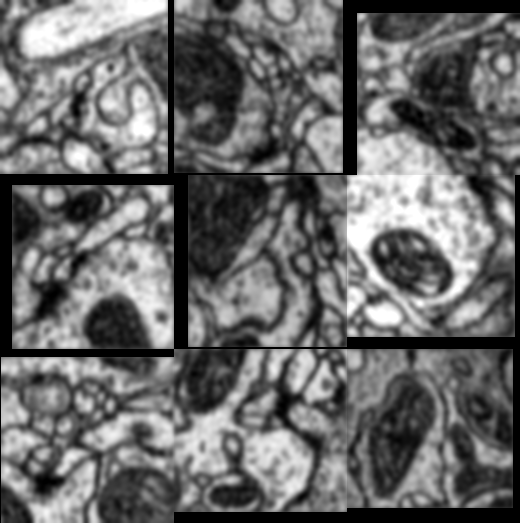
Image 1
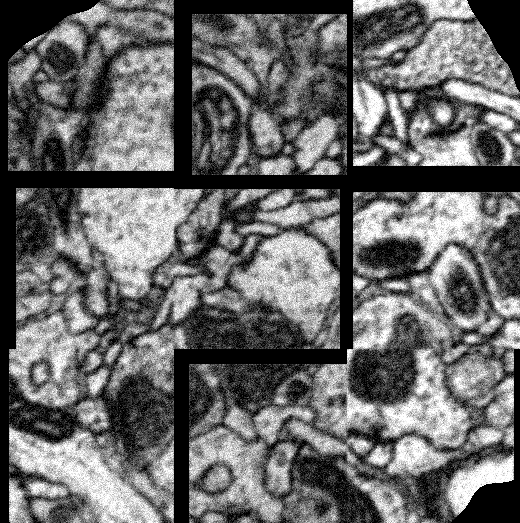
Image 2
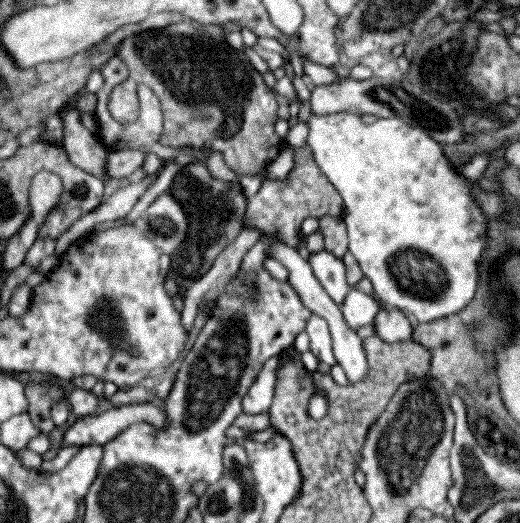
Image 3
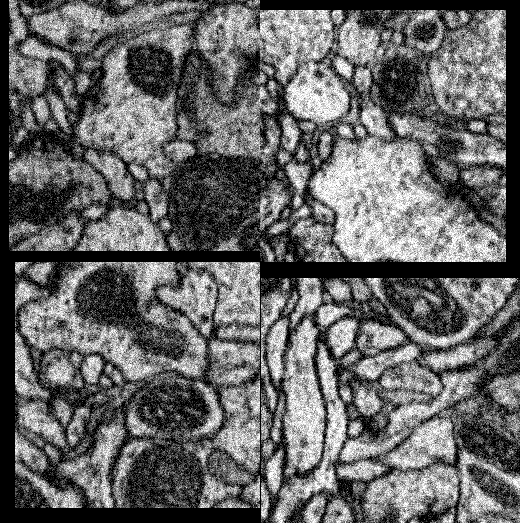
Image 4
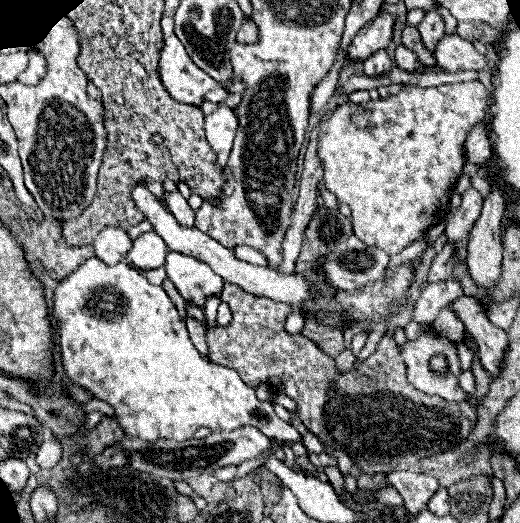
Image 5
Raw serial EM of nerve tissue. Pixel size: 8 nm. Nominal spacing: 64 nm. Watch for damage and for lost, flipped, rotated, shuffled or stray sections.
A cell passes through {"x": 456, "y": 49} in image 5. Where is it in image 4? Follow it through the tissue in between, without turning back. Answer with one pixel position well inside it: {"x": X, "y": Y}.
{"x": 35, "y": 417}

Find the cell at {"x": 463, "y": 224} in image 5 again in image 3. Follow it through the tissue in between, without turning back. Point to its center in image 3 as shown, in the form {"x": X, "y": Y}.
{"x": 43, "y": 248}

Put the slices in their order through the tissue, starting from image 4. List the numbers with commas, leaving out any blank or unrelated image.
4, 2, 1, 3, 5

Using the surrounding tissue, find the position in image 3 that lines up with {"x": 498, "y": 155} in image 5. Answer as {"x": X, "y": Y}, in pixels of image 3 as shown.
{"x": 0, "y": 284}

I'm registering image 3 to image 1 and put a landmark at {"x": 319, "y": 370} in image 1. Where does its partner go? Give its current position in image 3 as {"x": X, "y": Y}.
{"x": 319, "y": 381}

